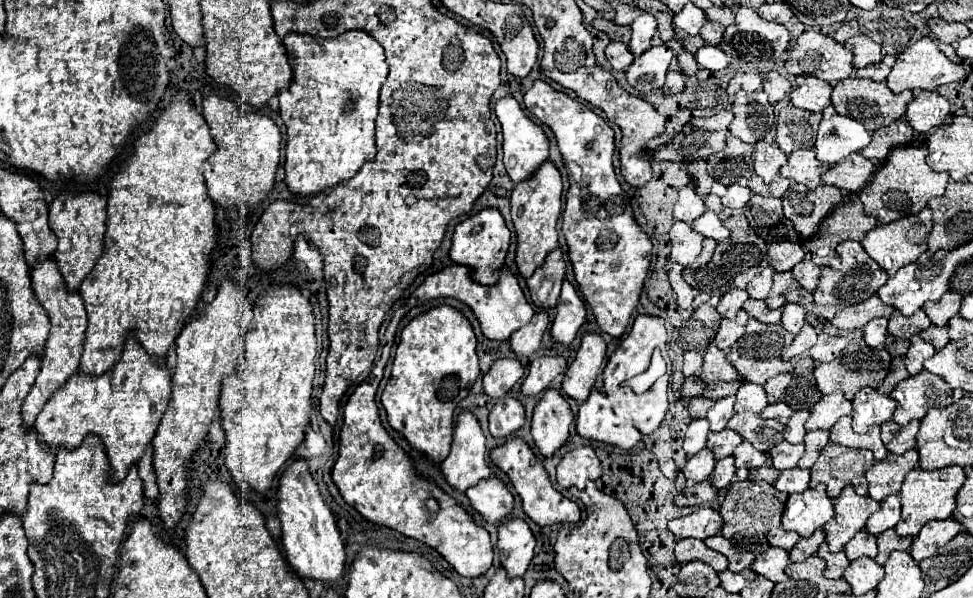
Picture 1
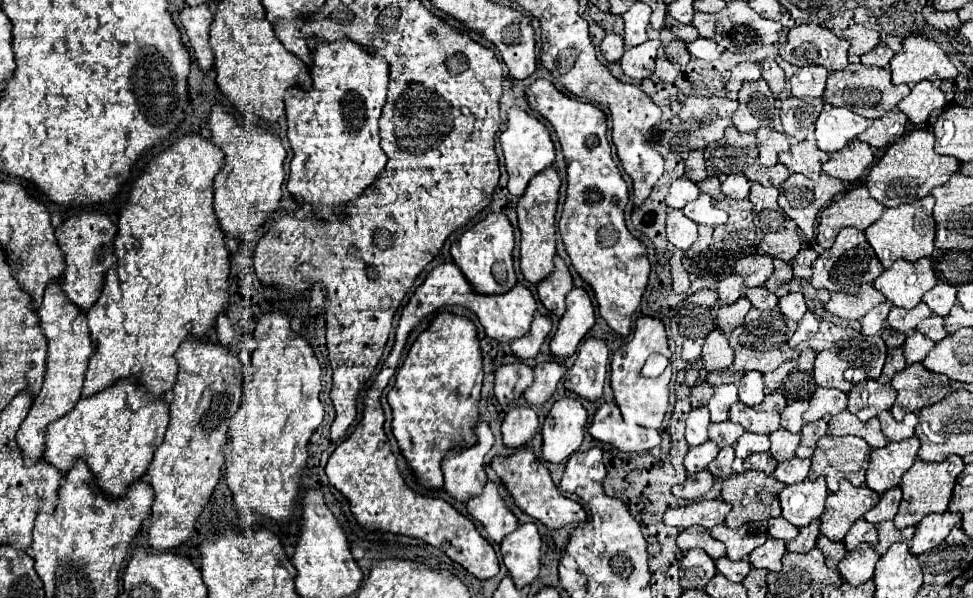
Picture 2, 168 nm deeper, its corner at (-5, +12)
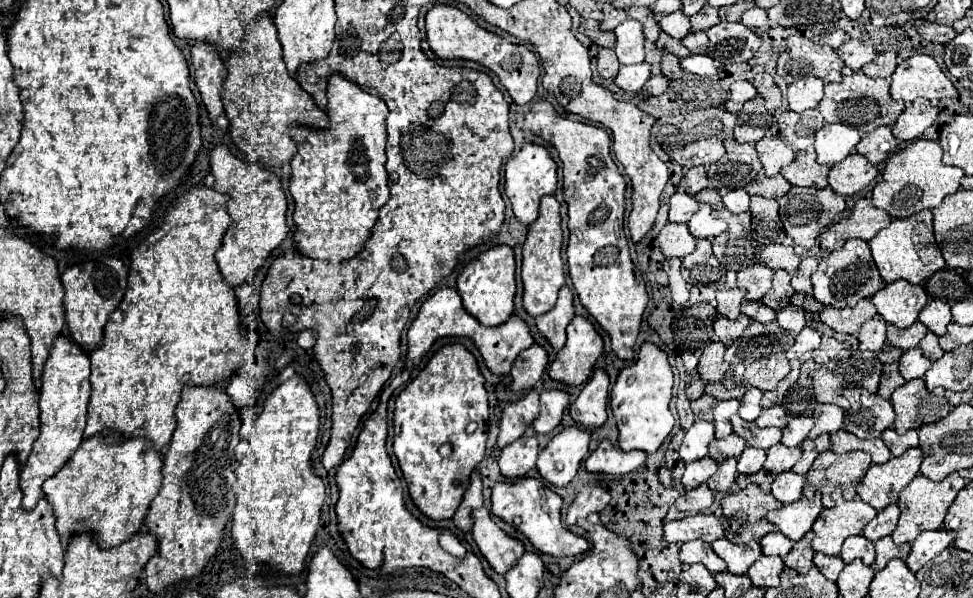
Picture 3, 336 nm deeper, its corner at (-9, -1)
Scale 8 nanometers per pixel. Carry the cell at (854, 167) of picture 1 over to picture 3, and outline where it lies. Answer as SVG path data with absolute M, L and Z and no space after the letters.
M852 153L840 161L840 165L834 165L830 169L828 185L838 195L854 195L868 187L876 175L878 171L868 159L864 159L860 153Z

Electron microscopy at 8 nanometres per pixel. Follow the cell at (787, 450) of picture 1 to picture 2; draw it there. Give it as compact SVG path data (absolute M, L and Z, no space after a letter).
M780 428L776 432L770 434L770 442L772 442L772 456L778 460L778 462L784 462L784 460L790 460L800 444L800 436L798 434L790 434L788 430Z

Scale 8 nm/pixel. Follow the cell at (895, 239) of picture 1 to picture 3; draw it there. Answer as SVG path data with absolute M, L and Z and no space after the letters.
M924 209L904 219L894 219L872 241L868 241L868 245L872 249L872 257L878 265L878 271L886 283L892 283L896 279L906 279L918 285L918 283L924 283L932 273L936 273L938 269L946 265L934 239L930 209Z

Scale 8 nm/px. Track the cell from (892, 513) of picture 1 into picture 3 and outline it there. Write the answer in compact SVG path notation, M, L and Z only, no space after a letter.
M888 505L886 509L878 511L878 515L866 525L862 535L868 537L870 541L878 541L880 537L886 537L886 535L890 535L896 529L898 517L900 517L898 505Z

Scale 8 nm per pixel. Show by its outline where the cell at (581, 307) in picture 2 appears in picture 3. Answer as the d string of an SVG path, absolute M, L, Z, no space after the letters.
M580 315L572 319L566 331L568 341L552 361L548 375L560 383L580 385L590 377L596 359L602 355L602 337L594 325Z

